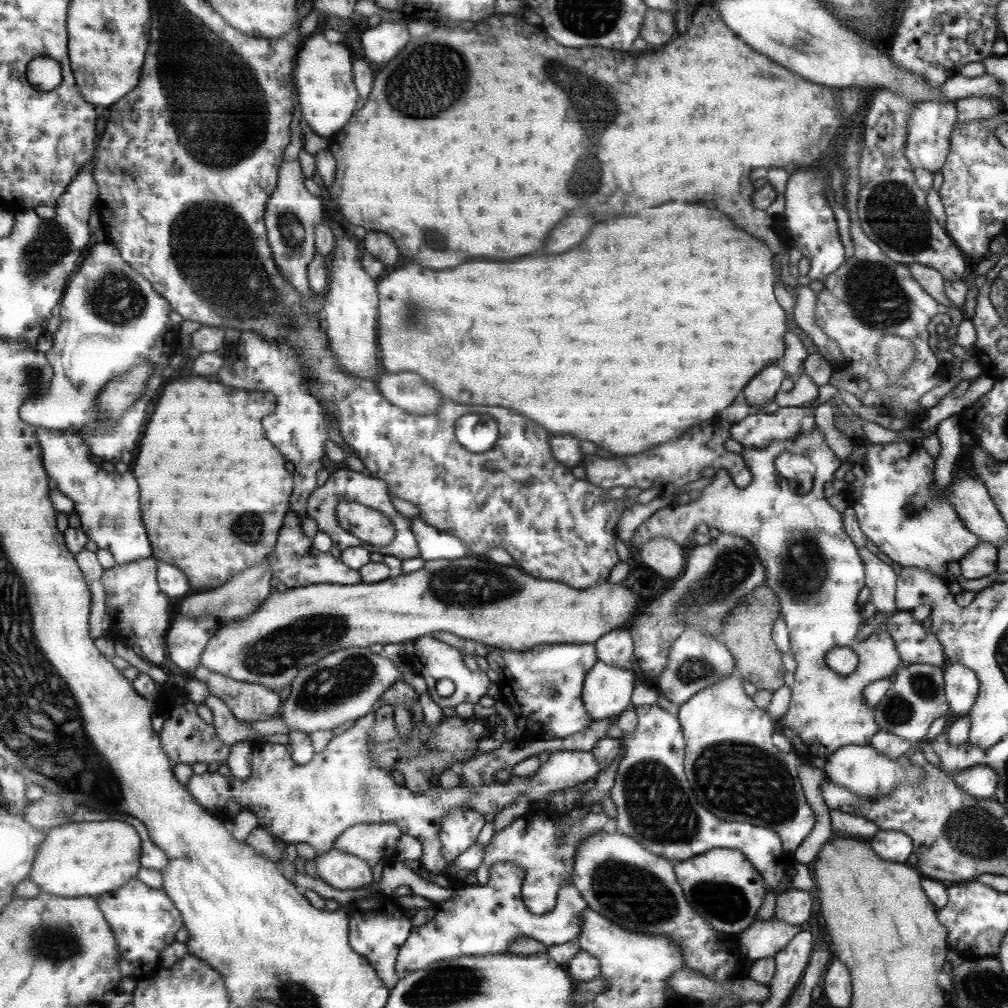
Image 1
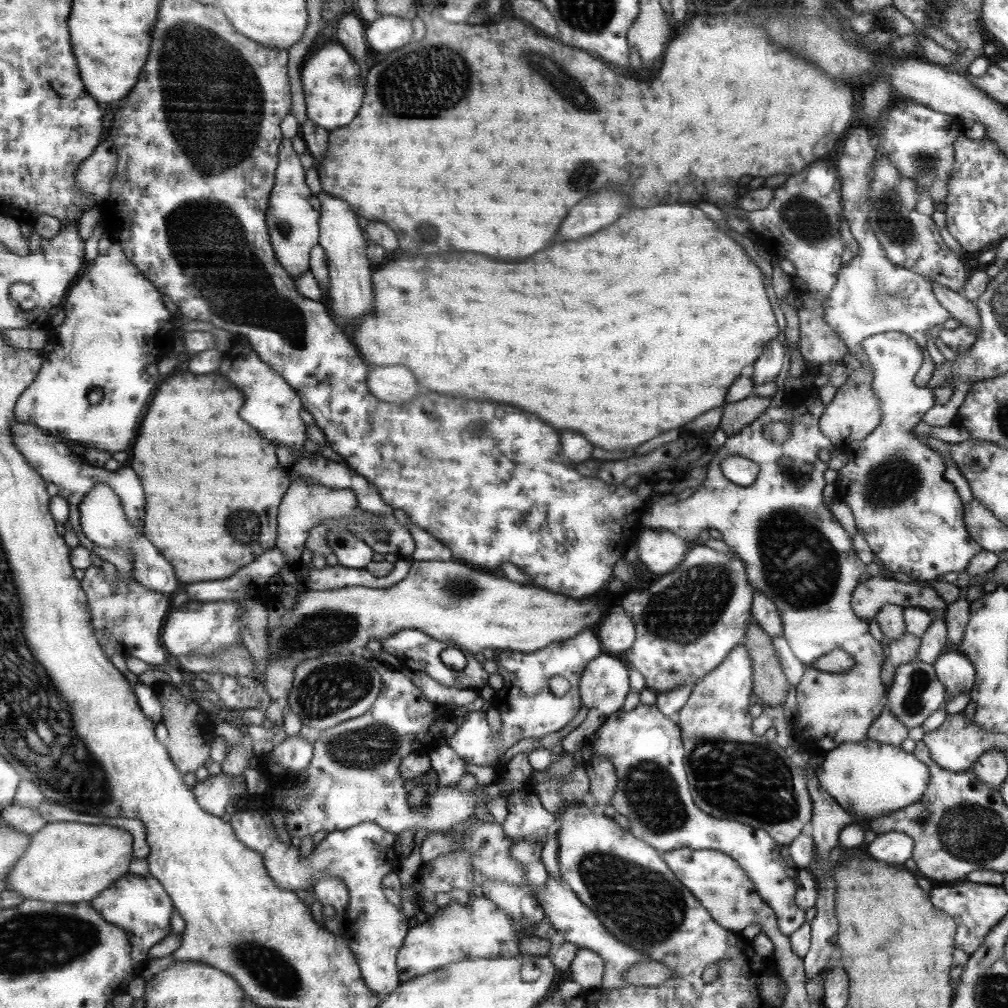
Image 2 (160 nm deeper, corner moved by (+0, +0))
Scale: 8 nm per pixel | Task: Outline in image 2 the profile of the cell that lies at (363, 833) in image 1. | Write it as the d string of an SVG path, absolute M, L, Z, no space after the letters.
M243 804L243 810L236 810L226 819L234 829L235 837L263 856L269 876L279 888L293 893L298 888L308 891L322 876L334 876L346 886L348 901L343 912L346 919L343 937L357 959L363 981L371 992L375 992L378 1002L383 1002L400 984L396 956L405 933L413 924L387 901L387 888L383 888L383 880L391 876L391 871L395 871L400 862L395 850L395 834L387 833L378 824L362 822L345 830L329 832L321 844L303 856L296 842L289 845L277 839L271 821L257 813L257 806Z

